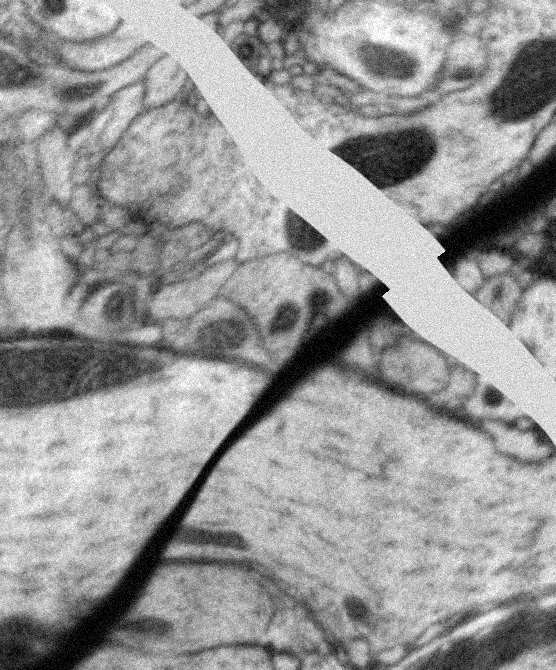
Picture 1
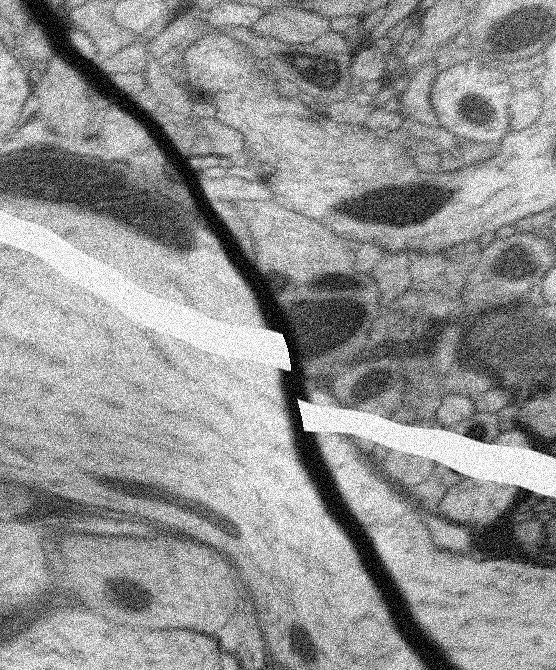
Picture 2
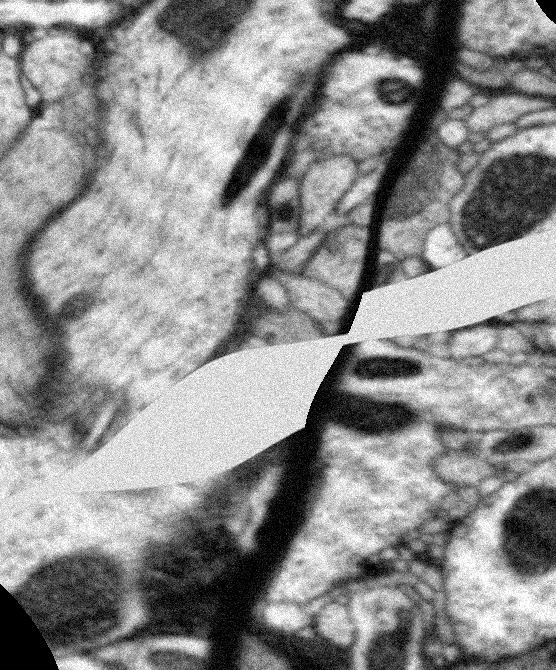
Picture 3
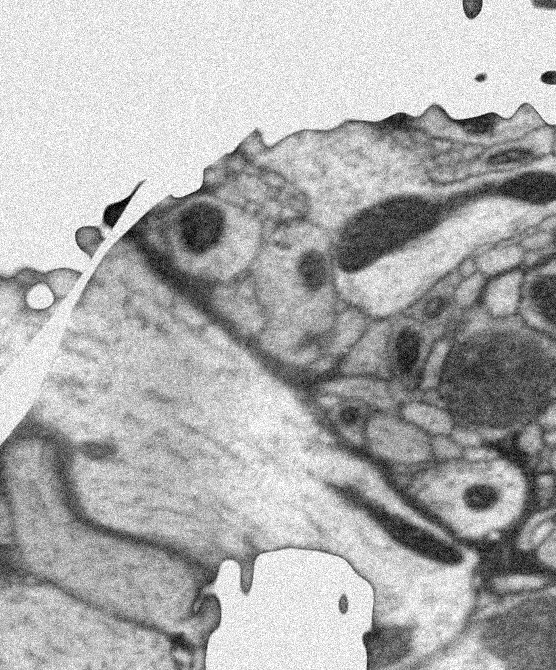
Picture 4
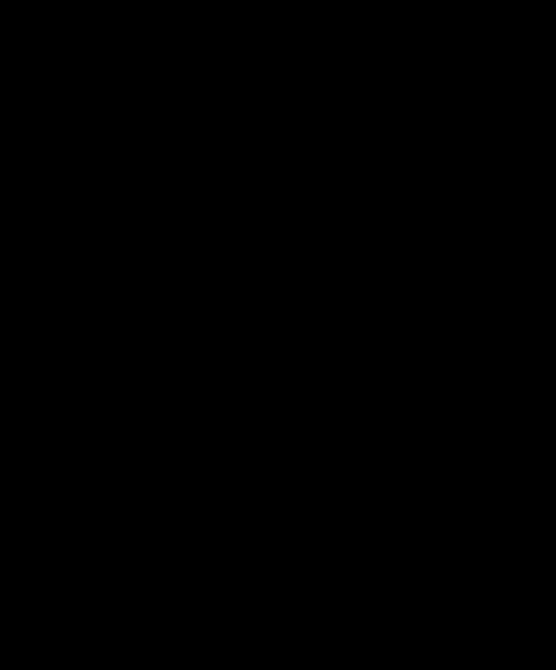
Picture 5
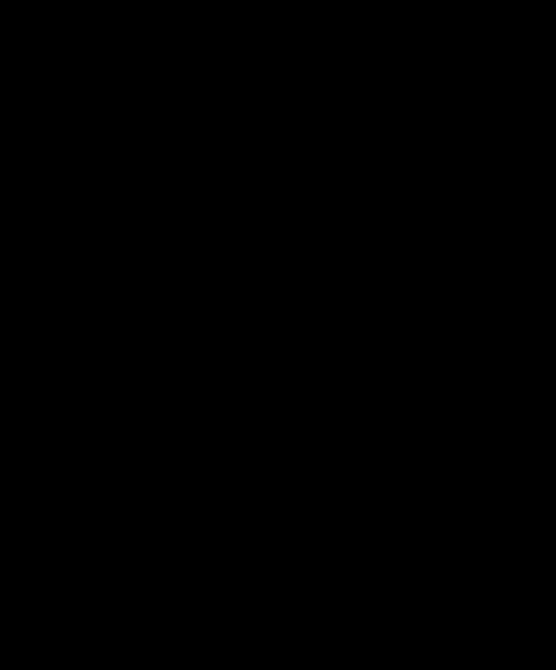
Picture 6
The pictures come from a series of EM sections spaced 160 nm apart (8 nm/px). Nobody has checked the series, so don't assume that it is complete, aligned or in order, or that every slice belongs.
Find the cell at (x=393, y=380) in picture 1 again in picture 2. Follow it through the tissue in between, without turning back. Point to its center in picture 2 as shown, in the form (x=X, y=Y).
(x=411, y=463)

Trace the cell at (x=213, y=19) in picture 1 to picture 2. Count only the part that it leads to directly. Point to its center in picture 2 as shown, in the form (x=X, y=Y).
(x=297, y=27)

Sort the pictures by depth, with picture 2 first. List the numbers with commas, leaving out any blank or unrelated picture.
2, 1, 4, 3

